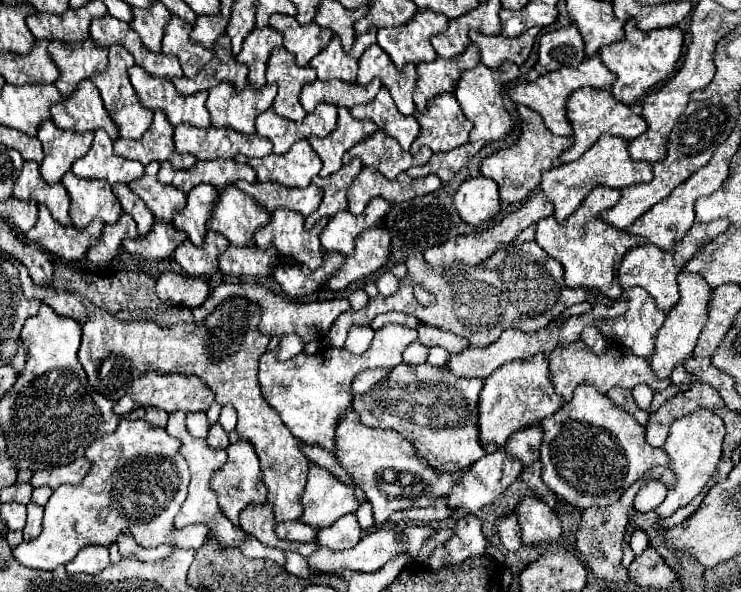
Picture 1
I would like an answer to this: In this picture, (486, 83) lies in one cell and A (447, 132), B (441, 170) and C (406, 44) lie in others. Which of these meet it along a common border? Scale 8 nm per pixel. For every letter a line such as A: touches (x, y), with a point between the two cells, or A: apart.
A: touches (464, 116)
B: touches (478, 140)
C: apart

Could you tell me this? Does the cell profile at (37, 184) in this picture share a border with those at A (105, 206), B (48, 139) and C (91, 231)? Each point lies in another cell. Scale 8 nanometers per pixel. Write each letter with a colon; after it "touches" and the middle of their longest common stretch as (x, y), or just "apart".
A: touches (69, 202)
B: touches (45, 180)
C: touches (53, 216)

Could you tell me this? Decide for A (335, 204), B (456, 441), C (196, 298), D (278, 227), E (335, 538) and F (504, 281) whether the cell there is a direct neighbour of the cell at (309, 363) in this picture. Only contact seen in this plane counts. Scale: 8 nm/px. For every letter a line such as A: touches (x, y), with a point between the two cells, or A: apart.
A: apart
B: touches (352, 403)
C: apart
D: apart
E: apart
F: touches (335, 347)

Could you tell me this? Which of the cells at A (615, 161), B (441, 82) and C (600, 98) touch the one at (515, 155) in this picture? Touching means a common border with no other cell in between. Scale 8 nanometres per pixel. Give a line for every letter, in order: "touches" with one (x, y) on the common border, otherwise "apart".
A: touches (541, 176)
B: apart
C: touches (568, 148)

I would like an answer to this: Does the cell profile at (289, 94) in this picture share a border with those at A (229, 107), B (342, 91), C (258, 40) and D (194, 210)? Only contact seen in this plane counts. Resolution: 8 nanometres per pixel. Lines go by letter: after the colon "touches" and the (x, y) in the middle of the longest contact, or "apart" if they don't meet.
A: touches (275, 94)
B: touches (300, 95)
C: touches (268, 61)
D: apart

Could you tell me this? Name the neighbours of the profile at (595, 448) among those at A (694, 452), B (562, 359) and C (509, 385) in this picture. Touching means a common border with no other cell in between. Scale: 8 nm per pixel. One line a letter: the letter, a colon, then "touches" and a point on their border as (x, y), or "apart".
A: touches (667, 456)
B: touches (590, 384)
C: touches (553, 414)

